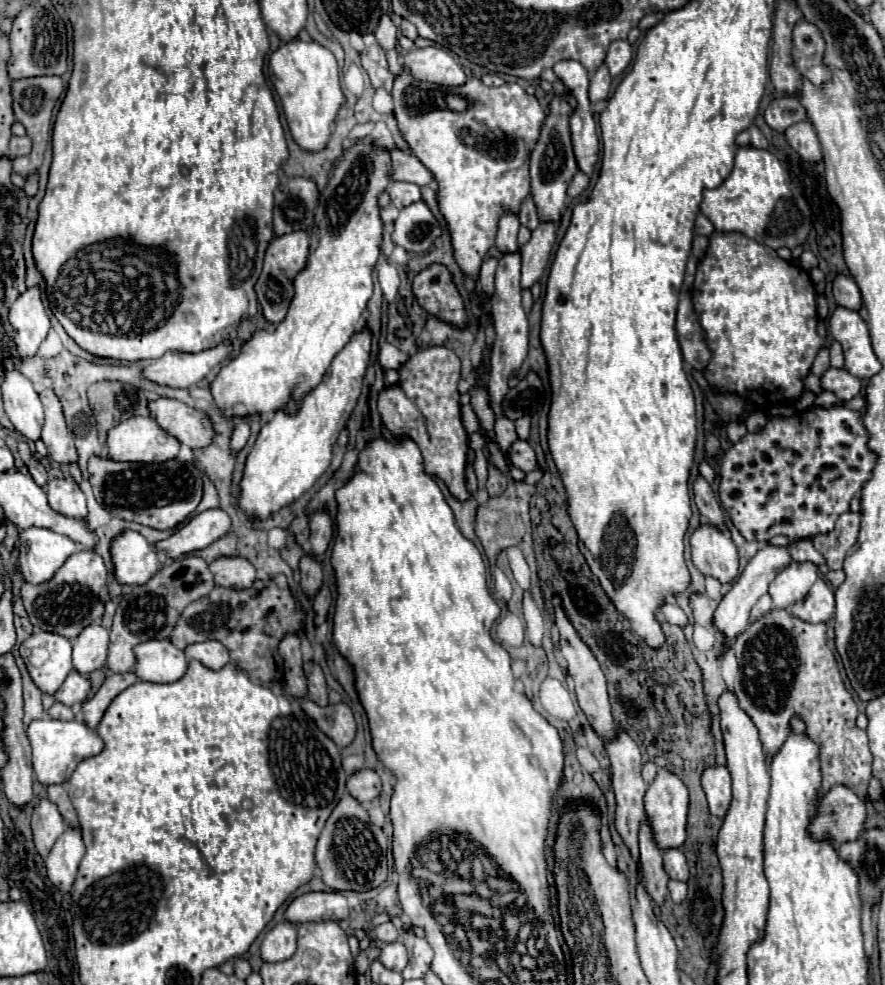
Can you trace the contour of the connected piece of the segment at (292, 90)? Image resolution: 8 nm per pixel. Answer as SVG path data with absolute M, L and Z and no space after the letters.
M294 39L290 43L280 45L280 49L270 55L268 67L270 67L270 81L274 83L274 89L280 97L294 141L304 151L310 153L322 151L328 145L338 109L346 103L346 97L340 89L340 73L334 55L326 47L314 41L306 43Z

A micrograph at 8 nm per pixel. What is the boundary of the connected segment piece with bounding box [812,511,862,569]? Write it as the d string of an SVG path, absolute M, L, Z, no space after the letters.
M854 511L842 513L842 517L838 517L832 533L816 535L812 539L814 547L826 557L826 565L830 569L842 569L842 561L844 561L846 553L858 539L860 519L862 519L860 511L858 513L854 513Z

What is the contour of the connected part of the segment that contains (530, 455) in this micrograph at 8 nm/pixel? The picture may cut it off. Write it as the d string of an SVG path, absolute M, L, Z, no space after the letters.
M518 439L518 441L512 445L510 461L512 461L514 467L518 467L518 469L522 469L522 471L526 471L526 473L536 469L536 455L534 455L534 449L532 449L526 441L522 441L522 439Z

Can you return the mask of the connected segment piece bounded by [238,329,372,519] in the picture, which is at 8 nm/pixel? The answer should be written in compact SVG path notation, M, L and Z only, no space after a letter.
M370 329L356 331L344 345L344 349L334 357L318 387L304 395L300 409L294 415L280 409L262 427L256 445L246 459L246 469L240 483L242 493L238 505L240 509L244 509L244 513L258 519L268 517L270 513L296 501L328 469L332 459L332 445L350 419L360 397L364 371L370 361L370 349Z

